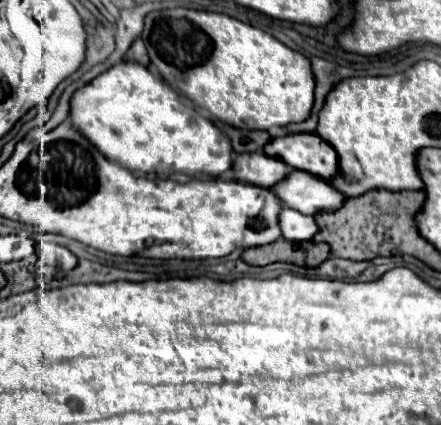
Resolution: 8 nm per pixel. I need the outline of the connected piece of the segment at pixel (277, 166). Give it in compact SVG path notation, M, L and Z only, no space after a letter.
M252 152L252 154L238 154L232 164L232 172L240 182L272 188L290 172L290 168L288 164L276 158L268 158L262 152Z

